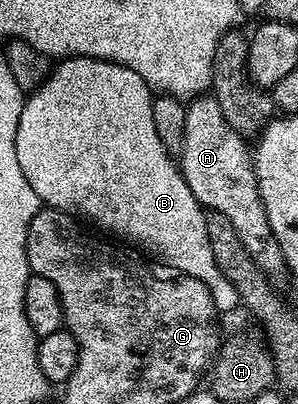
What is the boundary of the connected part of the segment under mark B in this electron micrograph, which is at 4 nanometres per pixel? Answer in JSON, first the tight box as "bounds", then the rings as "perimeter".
{"bounds":[16,56,237,310],"perimeter":[[[69,56],[61,59],[53,67],[52,73],[41,82],[39,88],[24,101],[22,118],[18,118],[18,134],[16,135],[18,166],[22,166],[22,174],[26,178],[26,182],[30,182],[34,194],[38,194],[41,205],[57,208],[60,212],[66,212],[81,221],[93,220],[98,227],[105,228],[106,231],[113,232],[114,235],[121,236],[124,240],[129,240],[133,244],[133,246],[131,245],[133,249],[141,248],[141,250],[136,250],[143,253],[145,257],[163,264],[165,268],[172,268],[175,272],[186,274],[190,278],[198,278],[198,282],[202,282],[212,291],[217,309],[224,310],[224,308],[231,306],[232,300],[234,304],[237,299],[236,291],[234,286],[230,286],[226,274],[222,274],[222,270],[218,270],[218,262],[214,262],[214,250],[210,250],[210,234],[206,234],[204,205],[198,202],[198,198],[194,198],[190,186],[186,186],[186,178],[180,173],[179,163],[174,159],[173,153],[172,156],[168,153],[171,152],[169,145],[162,142],[162,138],[158,136],[158,130],[154,128],[153,99],[153,89],[148,87],[148,83],[141,76],[134,74],[134,70],[130,70],[126,66],[116,64],[112,60],[99,60],[85,56]]]}

